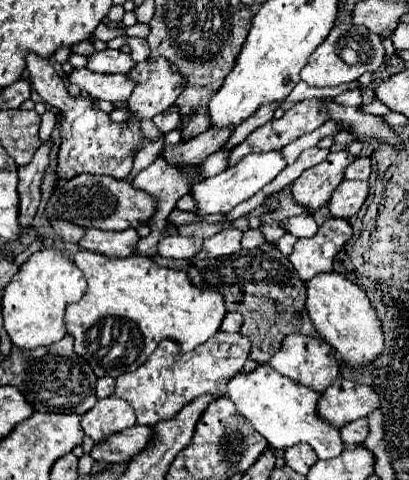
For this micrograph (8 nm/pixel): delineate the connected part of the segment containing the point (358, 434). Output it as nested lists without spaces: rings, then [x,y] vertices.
[[[359,418],[351,424],[345,424],[341,428],[341,438],[345,444],[349,446],[359,446],[365,442],[365,438],[369,436],[369,424],[367,424],[367,418]]]

